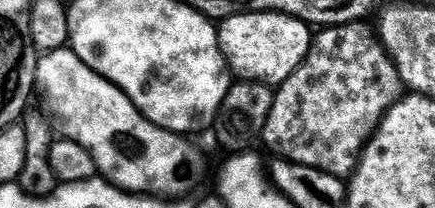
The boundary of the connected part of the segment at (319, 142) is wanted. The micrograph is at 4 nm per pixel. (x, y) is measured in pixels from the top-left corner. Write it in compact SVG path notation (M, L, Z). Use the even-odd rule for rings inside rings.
M367 24L329 26L314 35L304 62L274 91L272 111L261 133L261 142L275 153L273 155L332 174L334 178L347 180L354 174L368 140L405 90L395 61L387 53L376 31L372 27L371 30ZM315 149L319 149L319 158L311 158Z

